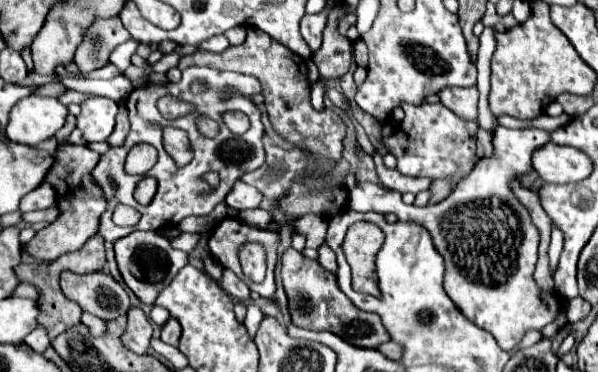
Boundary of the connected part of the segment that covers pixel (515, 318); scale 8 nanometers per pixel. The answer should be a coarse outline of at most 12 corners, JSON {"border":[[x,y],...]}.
{"border":[[496,127],[444,201],[374,183],[350,209],[420,223],[446,295],[512,351],[558,313],[532,279],[538,229],[508,187],[542,129]]}

